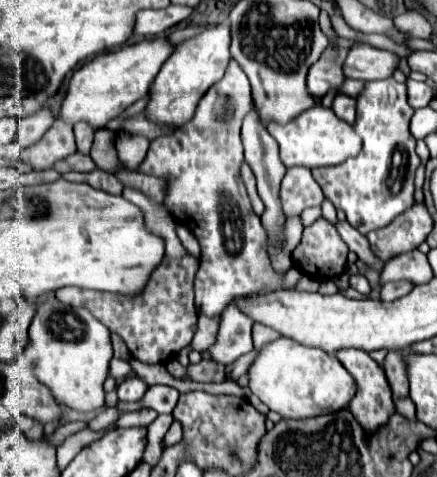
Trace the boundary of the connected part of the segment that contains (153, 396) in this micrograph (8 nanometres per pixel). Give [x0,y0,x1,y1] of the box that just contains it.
[122,385,179,414]

